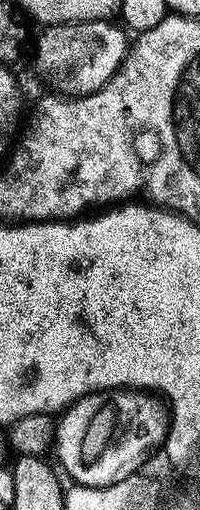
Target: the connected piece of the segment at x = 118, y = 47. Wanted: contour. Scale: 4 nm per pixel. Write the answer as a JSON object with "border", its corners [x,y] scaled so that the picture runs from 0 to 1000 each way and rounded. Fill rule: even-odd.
{"border":[[[345,39],[320,47],[230,49],[185,75],[180,143],[210,155],[225,151],[305,188],[470,184],[510,176],[555,149],[575,149],[655,88],[650,76],[625,76],[630,61],[565,47],[545,39]]]}

